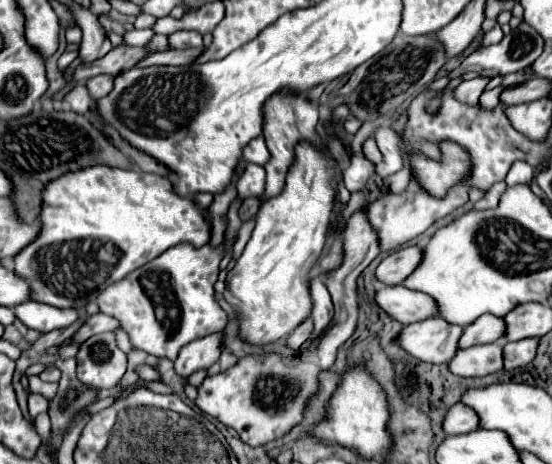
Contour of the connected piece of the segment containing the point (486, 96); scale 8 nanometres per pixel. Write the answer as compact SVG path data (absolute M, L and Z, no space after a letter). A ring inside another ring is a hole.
M498 86L492 90L485 91L480 99L479 103L484 109L493 110L499 103L500 94L506 89L506 86Z

